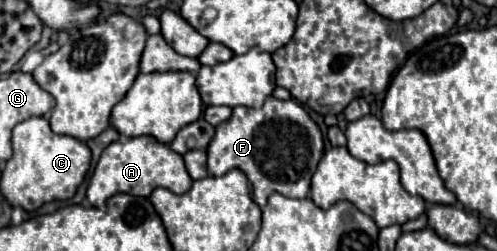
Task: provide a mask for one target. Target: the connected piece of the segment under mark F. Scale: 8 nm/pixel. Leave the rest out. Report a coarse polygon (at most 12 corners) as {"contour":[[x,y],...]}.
{"contour":[[295,99],[233,107],[207,147],[263,207],[307,197],[323,135]]}

